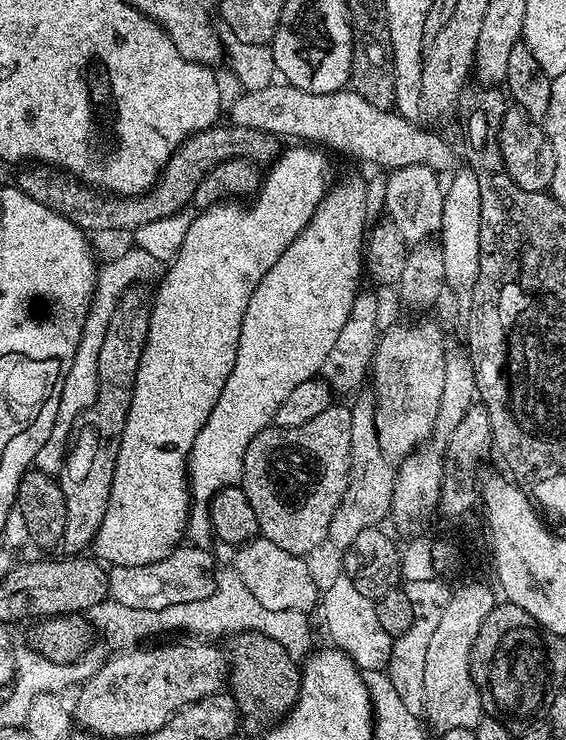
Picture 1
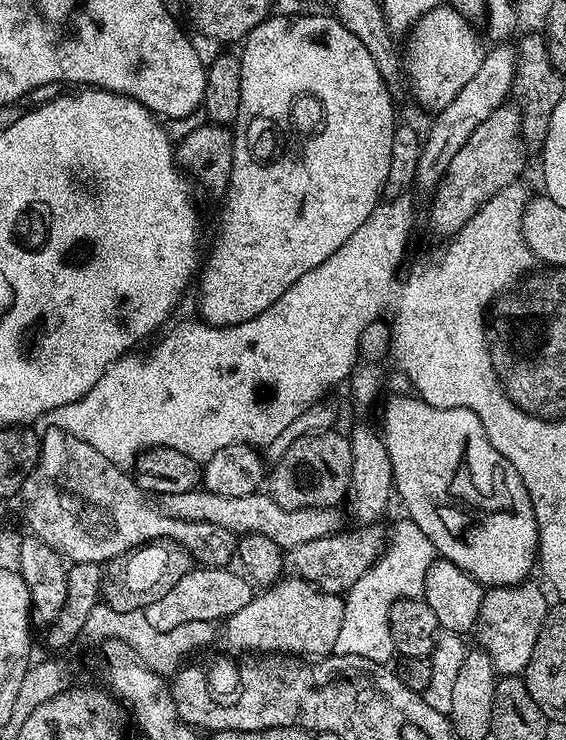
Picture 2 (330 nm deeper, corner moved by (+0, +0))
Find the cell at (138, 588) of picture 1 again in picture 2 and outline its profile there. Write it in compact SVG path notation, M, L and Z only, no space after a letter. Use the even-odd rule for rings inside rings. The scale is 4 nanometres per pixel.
M193 567L163 596L158 602L150 602L150 606L142 609L146 622L154 626L154 630L174 630L174 626L182 626L182 622L223 621L233 616L242 606L251 602L254 595L253 585L247 576L239 571L231 572L231 567L205 568Z

